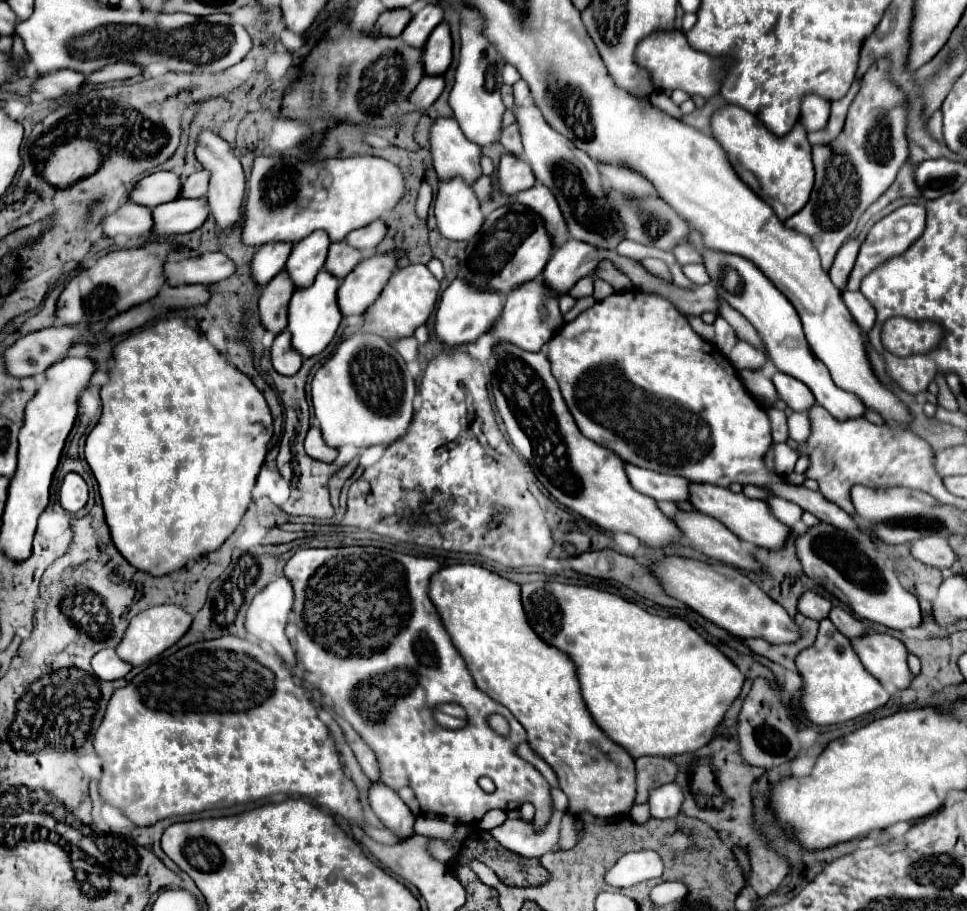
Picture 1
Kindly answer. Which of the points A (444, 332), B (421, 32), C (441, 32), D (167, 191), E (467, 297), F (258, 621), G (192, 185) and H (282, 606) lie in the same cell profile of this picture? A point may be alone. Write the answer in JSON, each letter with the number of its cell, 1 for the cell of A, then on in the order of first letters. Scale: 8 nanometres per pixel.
{"A":1,"B":2,"C":3,"D":4,"E":1,"F":5,"G":6,"H":5}

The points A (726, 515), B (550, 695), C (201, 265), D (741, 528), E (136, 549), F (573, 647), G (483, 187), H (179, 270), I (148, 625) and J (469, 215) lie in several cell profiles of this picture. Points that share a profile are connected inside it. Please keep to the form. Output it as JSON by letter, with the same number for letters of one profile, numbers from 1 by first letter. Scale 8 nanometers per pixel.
{"A":1,"B":2,"C":3,"D":1,"E":4,"F":5,"G":6,"H":3,"I":7,"J":8}

